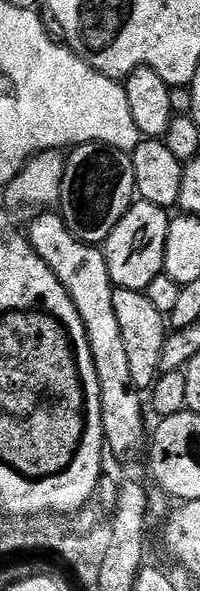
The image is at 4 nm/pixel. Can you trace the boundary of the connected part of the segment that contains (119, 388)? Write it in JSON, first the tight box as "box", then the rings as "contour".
{"box":[28,211,148,457],"contour":[[[42,211],[28,229],[30,246],[48,263],[48,267],[60,279],[68,291],[88,335],[92,351],[92,363],[96,363],[96,379],[100,383],[100,407],[106,432],[106,447],[112,454],[126,457],[133,449],[145,450],[148,445],[146,413],[143,394],[132,383],[132,371],[128,364],[128,350],[124,348],[124,335],[120,335],[120,322],[116,320],[116,307],[112,307],[115,284],[108,271],[106,254],[101,248],[85,245],[68,231],[66,221],[54,211]]]}

